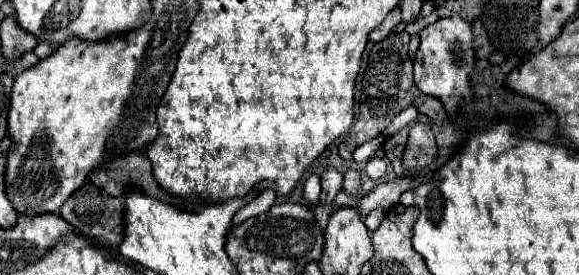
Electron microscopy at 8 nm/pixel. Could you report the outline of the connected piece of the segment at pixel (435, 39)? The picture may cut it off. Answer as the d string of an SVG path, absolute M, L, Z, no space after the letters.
M459 16L443 18L421 32L421 44L415 54L415 68L413 68L415 86L423 94L439 94L449 116L457 112L461 100L471 98L469 76L475 70L475 54L471 42L473 42L471 24L467 24Z

